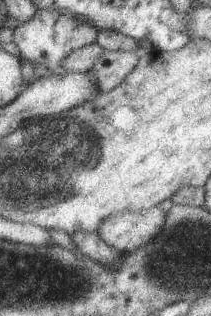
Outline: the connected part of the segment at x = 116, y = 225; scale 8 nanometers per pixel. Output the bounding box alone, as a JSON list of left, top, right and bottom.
[98,206,167,253]

